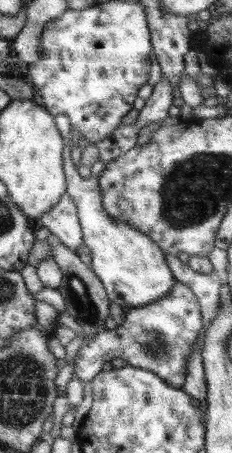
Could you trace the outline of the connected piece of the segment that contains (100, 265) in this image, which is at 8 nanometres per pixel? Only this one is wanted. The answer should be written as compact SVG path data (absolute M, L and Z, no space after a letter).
M57 114L54 121L64 137L62 169L66 188L77 206L83 243L89 248L89 254L92 256L92 270L100 279L109 302L119 304L121 307L140 307L163 298L172 291L176 280L161 247L140 229L116 220L105 211L98 176L90 175L88 178L83 178L78 174L77 166L70 157L72 154L70 150L74 146L72 121L65 114Z

